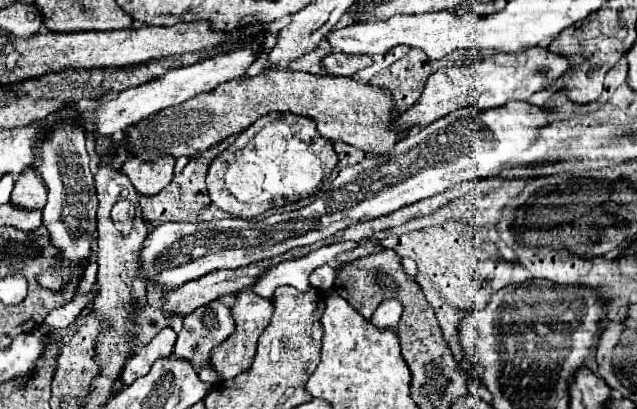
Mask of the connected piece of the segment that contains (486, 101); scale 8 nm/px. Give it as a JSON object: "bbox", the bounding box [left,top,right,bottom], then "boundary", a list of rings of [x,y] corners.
{"bbox":[396,47,570,129],"boundary":[[[534,47],[522,53],[496,53],[472,65],[440,69],[432,77],[428,77],[428,83],[420,99],[414,103],[414,107],[404,111],[396,123],[400,123],[400,127],[410,129],[430,125],[432,121],[452,113],[454,109],[468,105],[486,109],[500,107],[506,101],[528,101],[532,93],[542,91],[546,83],[554,83],[558,77],[562,77],[568,71],[568,67],[570,63],[568,59],[564,59],[564,55],[552,55],[548,47]]]}

